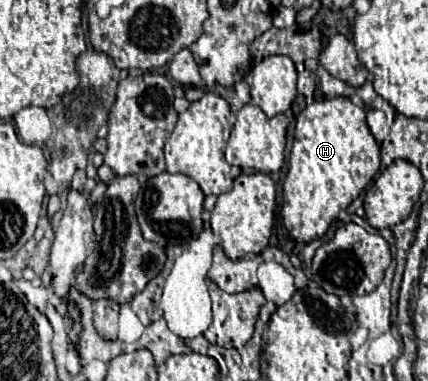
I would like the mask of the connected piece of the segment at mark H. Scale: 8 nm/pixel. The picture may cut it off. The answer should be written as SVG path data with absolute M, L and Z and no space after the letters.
M304 70L298 73L297 92L310 106L306 106L296 118L296 134L290 152L290 168L284 180L282 206L284 226L294 242L324 238L330 224L338 218L338 212L346 210L350 202L358 198L380 168L380 146L366 124L366 110L344 96L314 102L316 85L313 72Z

